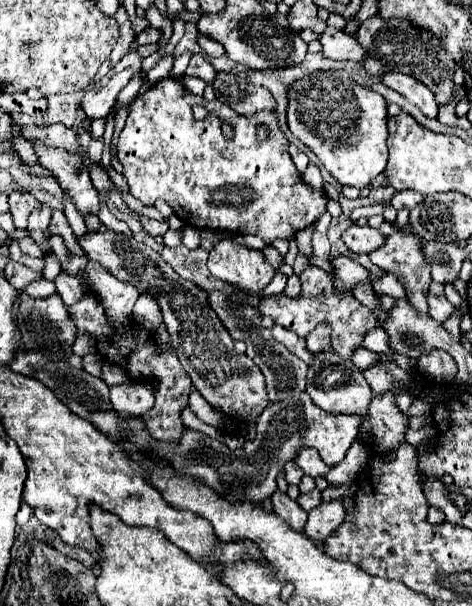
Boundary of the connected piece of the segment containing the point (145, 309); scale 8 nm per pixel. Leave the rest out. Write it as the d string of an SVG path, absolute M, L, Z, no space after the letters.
M140 294L136 306L134 306L134 312L132 312L134 320L138 324L144 326L146 332L154 334L156 328L162 324L162 314L160 314L160 306L158 302L150 296L150 294Z

